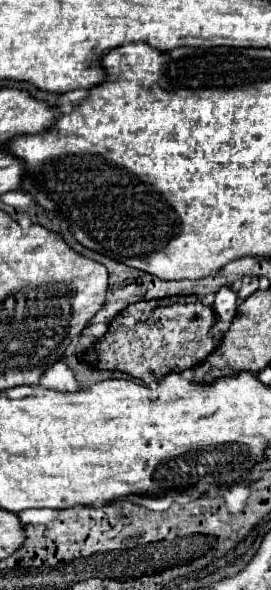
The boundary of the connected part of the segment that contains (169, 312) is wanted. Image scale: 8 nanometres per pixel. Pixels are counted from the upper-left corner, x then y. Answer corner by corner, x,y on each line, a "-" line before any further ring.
168,296
124,308
110,322
102,340
88,350
88,358
84,356
84,360
94,368
120,370
150,384
162,380
168,372
196,368
214,352
220,340
222,332
216,332
212,306
202,304
196,296

